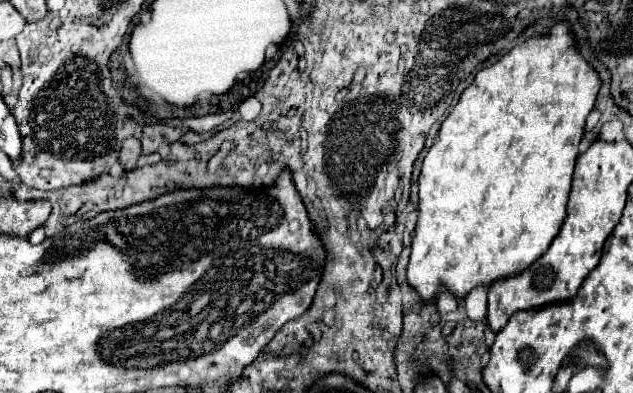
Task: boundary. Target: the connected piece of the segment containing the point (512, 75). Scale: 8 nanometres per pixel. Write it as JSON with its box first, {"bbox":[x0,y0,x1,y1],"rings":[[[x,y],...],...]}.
{"bbox":[407,20,601,300],"rings":[[[565,20],[555,22],[547,32],[533,36],[525,40],[523,44],[511,48],[503,58],[497,60],[497,64],[485,66],[475,74],[475,80],[471,86],[467,86],[451,110],[451,114],[441,124],[441,130],[437,134],[437,142],[431,146],[423,160],[421,176],[419,176],[419,220],[415,228],[415,238],[411,244],[411,260],[407,266],[407,282],[419,292],[423,300],[433,298],[439,292],[439,286],[445,284],[457,298],[463,298],[471,292],[475,286],[489,286],[491,282],[499,278],[513,276],[521,270],[525,270],[529,264],[533,264],[551,244],[551,240],[557,236],[563,220],[565,220],[565,208],[567,198],[571,192],[571,178],[575,170],[575,160],[579,156],[579,142],[583,138],[585,130],[585,118],[595,106],[597,92],[601,90],[601,76],[595,72],[595,68],[581,56],[581,50],[575,42],[575,34],[571,24]]]}

